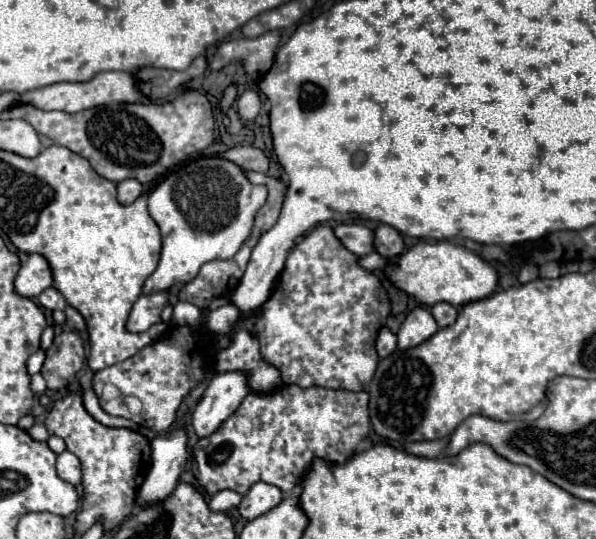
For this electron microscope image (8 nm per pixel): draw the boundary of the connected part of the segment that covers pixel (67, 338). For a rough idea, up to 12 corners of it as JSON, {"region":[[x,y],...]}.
{"region":[[79,333],[53,339],[41,369],[47,389],[69,387],[85,361]]}

